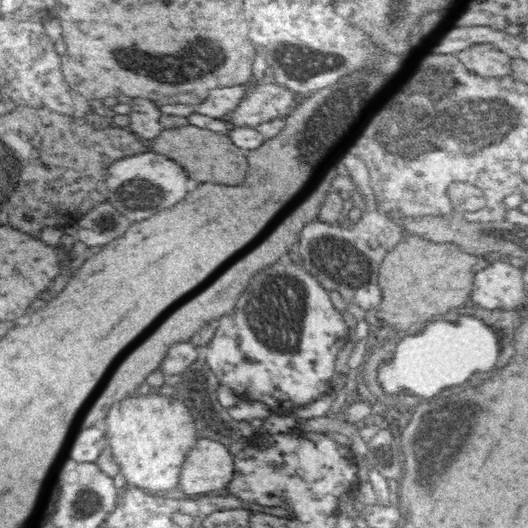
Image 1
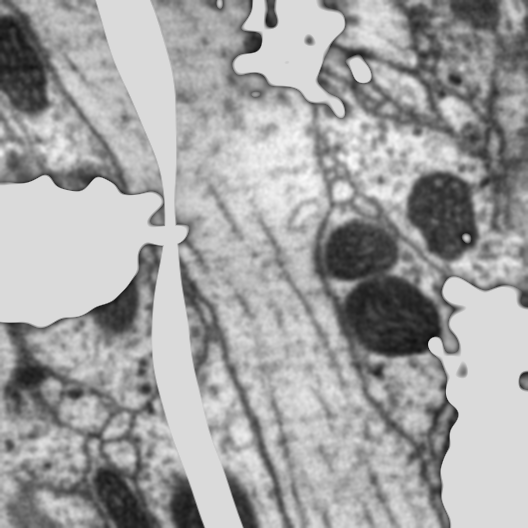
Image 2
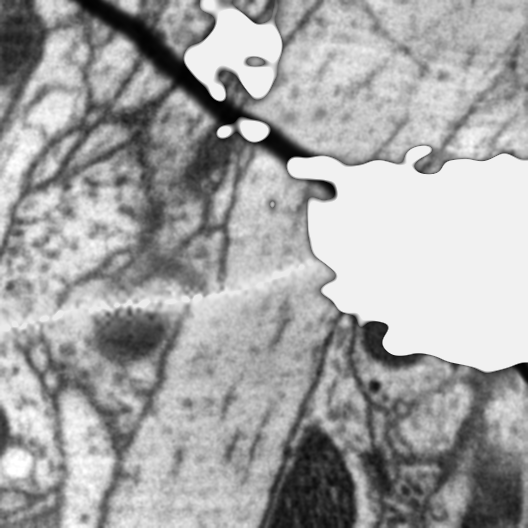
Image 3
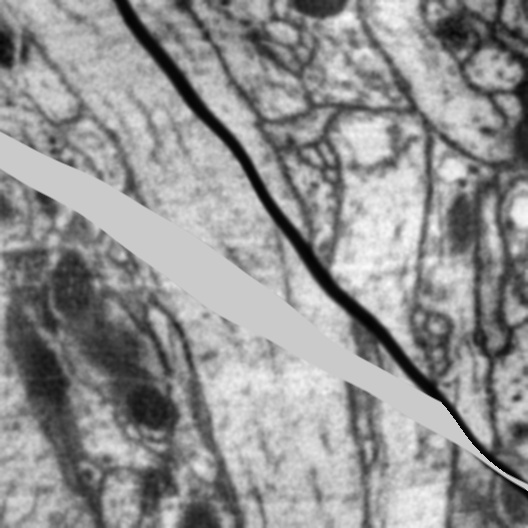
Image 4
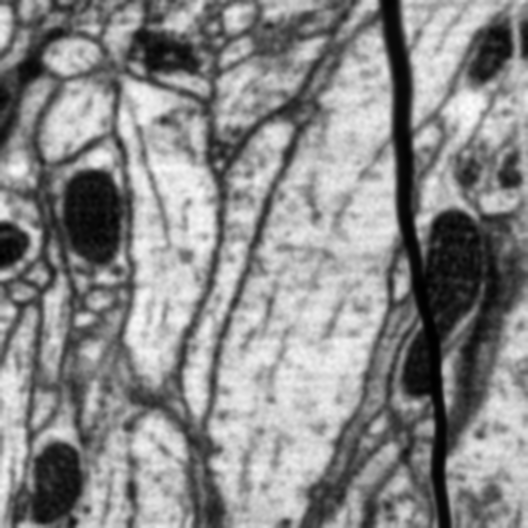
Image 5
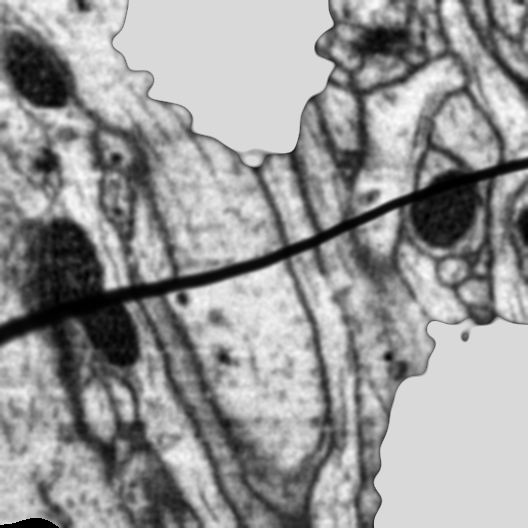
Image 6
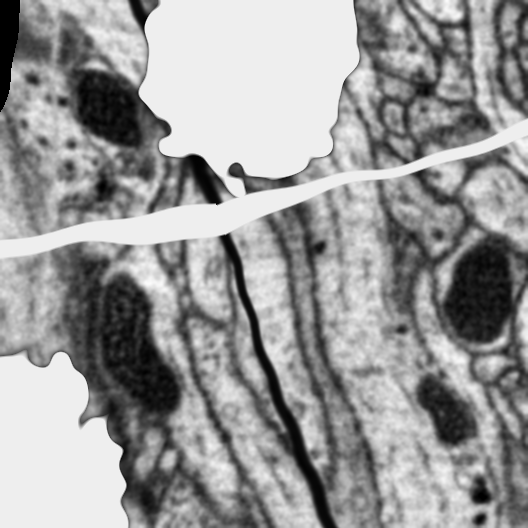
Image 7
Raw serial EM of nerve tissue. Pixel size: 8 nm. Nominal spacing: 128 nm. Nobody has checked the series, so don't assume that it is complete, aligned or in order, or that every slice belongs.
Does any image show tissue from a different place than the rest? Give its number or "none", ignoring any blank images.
1

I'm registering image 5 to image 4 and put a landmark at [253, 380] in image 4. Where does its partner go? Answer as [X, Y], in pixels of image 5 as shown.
[311, 342]

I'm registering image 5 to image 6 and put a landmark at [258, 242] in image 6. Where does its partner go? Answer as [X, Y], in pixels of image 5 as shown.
[299, 232]

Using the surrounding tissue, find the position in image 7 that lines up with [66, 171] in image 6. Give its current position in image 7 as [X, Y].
[122, 199]

